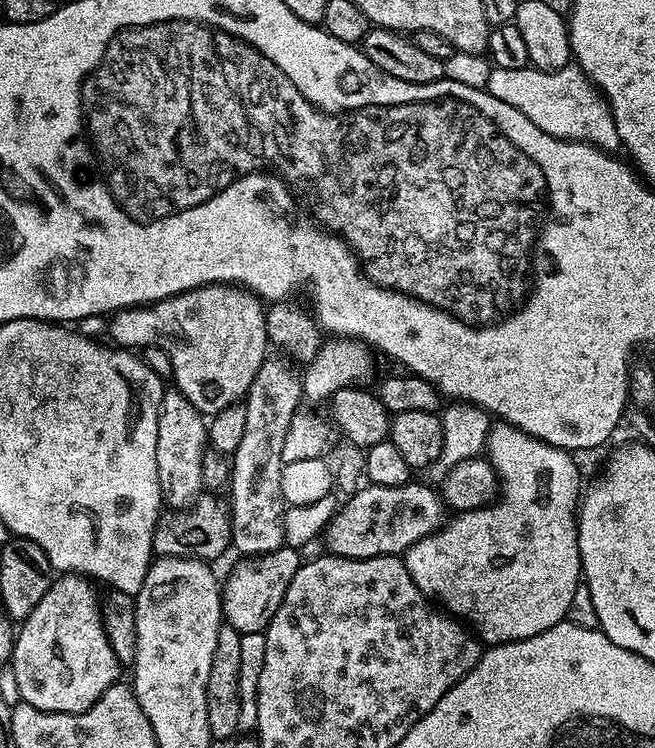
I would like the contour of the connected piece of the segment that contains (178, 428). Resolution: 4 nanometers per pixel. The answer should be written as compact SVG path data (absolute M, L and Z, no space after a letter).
M165 391L158 414L158 482L163 503L172 510L183 510L201 495L204 488L202 458L209 447L205 413L199 412L178 391Z

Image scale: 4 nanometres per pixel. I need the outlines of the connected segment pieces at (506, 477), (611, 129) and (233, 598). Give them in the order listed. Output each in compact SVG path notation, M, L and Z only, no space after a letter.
M493 423L486 459L499 480L498 498L484 508L453 515L437 532L414 542L403 553L406 570L410 570L422 594L463 621L485 645L534 638L534 634L542 634L550 626L565 623L574 590L582 583L576 529L582 484L580 488L580 468L572 456L569 449L550 446L512 424Z
M571 62L556 72L540 71L531 66L522 70L494 66L490 70L488 84L486 83L487 92L500 102L514 106L540 130L545 130L560 140L594 144L609 154L615 153L616 147L621 147L622 141L608 101L575 63Z
M285 546L264 557L251 557L239 562L222 586L224 620L242 634L261 632L271 623L272 616L277 612L286 587L300 568L302 556L297 549Z

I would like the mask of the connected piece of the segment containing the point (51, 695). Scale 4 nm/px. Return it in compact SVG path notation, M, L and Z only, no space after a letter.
M60 574L42 594L42 602L34 606L32 613L19 625L14 636L11 670L17 678L20 699L34 706L39 712L85 712L102 698L111 684L121 679L122 665L114 654L104 633L104 623L100 617L101 597L96 596L93 581L79 574Z

